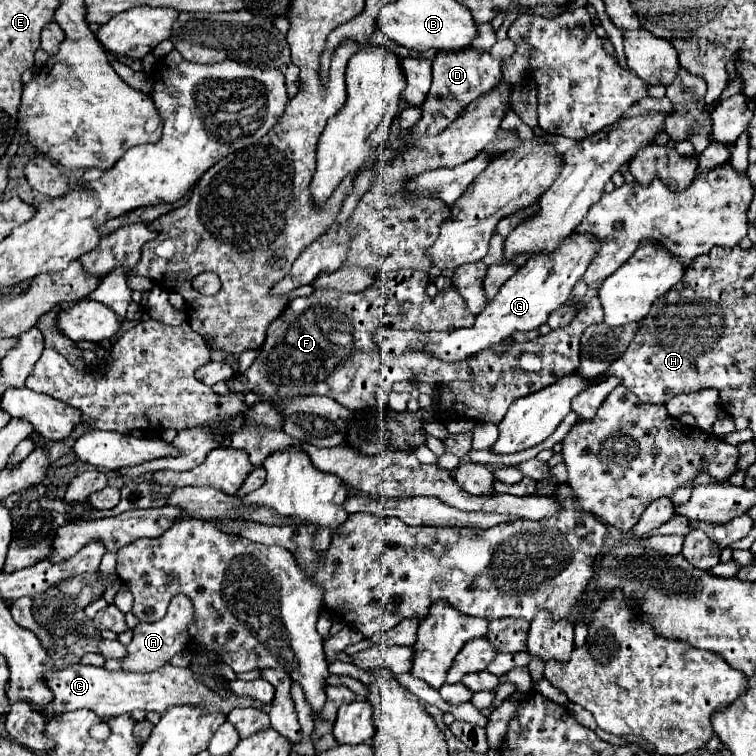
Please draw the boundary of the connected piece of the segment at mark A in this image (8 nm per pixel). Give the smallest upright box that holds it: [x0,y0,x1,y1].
[123,594,193,672]

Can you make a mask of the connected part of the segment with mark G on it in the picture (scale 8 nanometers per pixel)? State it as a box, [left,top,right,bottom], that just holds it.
[375,232,599,362]

